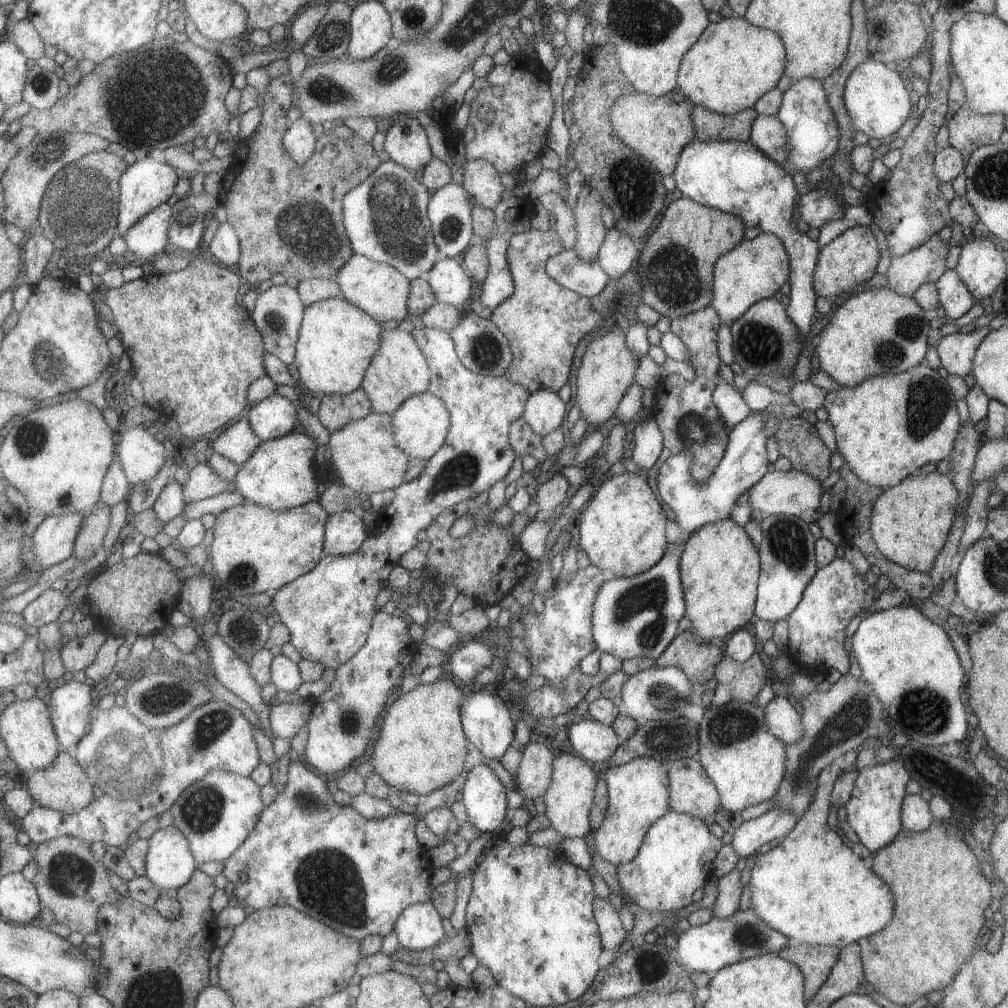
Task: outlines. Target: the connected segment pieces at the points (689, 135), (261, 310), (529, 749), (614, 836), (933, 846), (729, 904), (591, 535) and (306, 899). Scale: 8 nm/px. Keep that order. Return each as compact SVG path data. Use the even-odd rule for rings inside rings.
M676 86L670 93L654 97L635 92L617 97L610 106L610 123L615 136L631 150L650 162L661 176L671 176L675 170L679 153L693 139L694 126L691 111L695 106Z
M289 284L273 285L264 293L258 294L258 299L251 317L263 335L266 350L278 356L285 364L295 364L300 330L307 310L302 294L298 288L291 288Z
M534 738L523 746L522 757L513 780L517 780L517 790L523 791L524 798L533 800L548 789L553 757L552 752Z
M637 757L625 764L607 768L603 780L608 790L605 818L593 831L593 850L614 865L630 861L641 846L647 829L668 810L667 762L653 757Z
M933 819L921 832L901 829L894 839L873 855L873 872L891 888L895 898L895 914L881 932L860 938L863 976L874 990L898 1005L908 1006L917 998L932 990L943 990L955 973L974 953L983 930L988 925L983 919L983 910L989 906L989 881L979 872L978 852L963 841L962 827L951 834L947 823Z
M741 865L736 866L717 879L717 896L711 906L713 917L725 918L738 909L739 895L742 889L739 883L740 868Z
M624 472L603 477L589 499L586 510L576 515L573 522L579 527L579 546L587 554L590 564L599 570L609 570L616 577L632 577L649 570L659 562L668 546L665 539L665 513L647 485L645 477L637 473Z
M293 748L289 751L289 756L288 780L284 791L277 795L277 800L273 804L266 806L258 825L255 827L254 833L225 861L226 870L223 874L234 884L234 892L237 900L245 906L250 906L255 911L289 905L297 908L297 910L303 911L305 914L311 915L313 918L319 919L321 922L327 923L327 926L333 927L335 930L341 931L343 934L356 939L363 940L369 934L379 934L382 937L389 934L406 906L425 901L430 902L431 898L431 890L429 890L427 880L431 876L431 868L433 866L431 866L425 850L421 848L421 844L415 838L415 822L417 822L417 818L413 814L403 813L399 809L395 809L391 814L384 817L365 818L365 816L351 805L341 806L341 804L337 804L337 800L333 798L333 794L329 790L327 780L321 774L317 774L305 762L303 756L299 755ZM241 872L244 872L248 876L245 882L241 882L241 876L239 876Z

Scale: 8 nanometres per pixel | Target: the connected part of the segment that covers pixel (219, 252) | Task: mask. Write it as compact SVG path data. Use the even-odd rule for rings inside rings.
M227 221L219 225L219 230L210 244L208 254L226 267L237 270L242 258L242 246L238 231Z

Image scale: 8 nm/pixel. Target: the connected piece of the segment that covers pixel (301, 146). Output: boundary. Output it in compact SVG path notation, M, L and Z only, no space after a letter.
M300 118L290 124L284 134L284 147L300 165L304 165L317 151L319 138L309 123L309 120Z

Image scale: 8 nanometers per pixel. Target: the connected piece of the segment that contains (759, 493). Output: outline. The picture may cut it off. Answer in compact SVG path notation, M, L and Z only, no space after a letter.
M793 468L788 471L774 470L774 472L771 469L747 492L752 509L757 508L765 517L769 515L791 515L811 524L822 515L819 509L819 497L822 494L821 482L814 476Z

